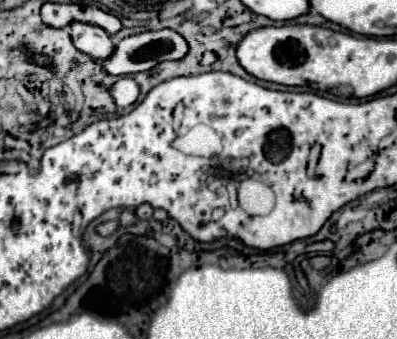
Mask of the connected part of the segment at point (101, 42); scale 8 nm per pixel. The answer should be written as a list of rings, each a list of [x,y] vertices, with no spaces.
[[[72,21],[70,39],[78,51],[82,51],[94,59],[106,59],[106,57],[110,57],[110,53],[114,49],[110,35],[102,27],[90,25],[90,23]]]

